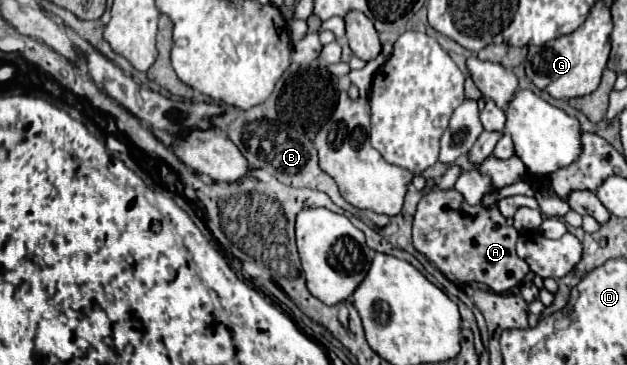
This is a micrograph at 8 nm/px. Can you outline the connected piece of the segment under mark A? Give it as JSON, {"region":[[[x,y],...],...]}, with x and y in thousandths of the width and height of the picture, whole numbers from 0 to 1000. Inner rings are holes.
{"region":[[[692,510],[673,537],[660,586],[657,652],[660,679],[727,784],[762,773],[801,805],[826,784],[845,745],[842,723],[823,701],[826,630],[807,614],[794,564],[750,564],[724,515],[702,521]]]}

